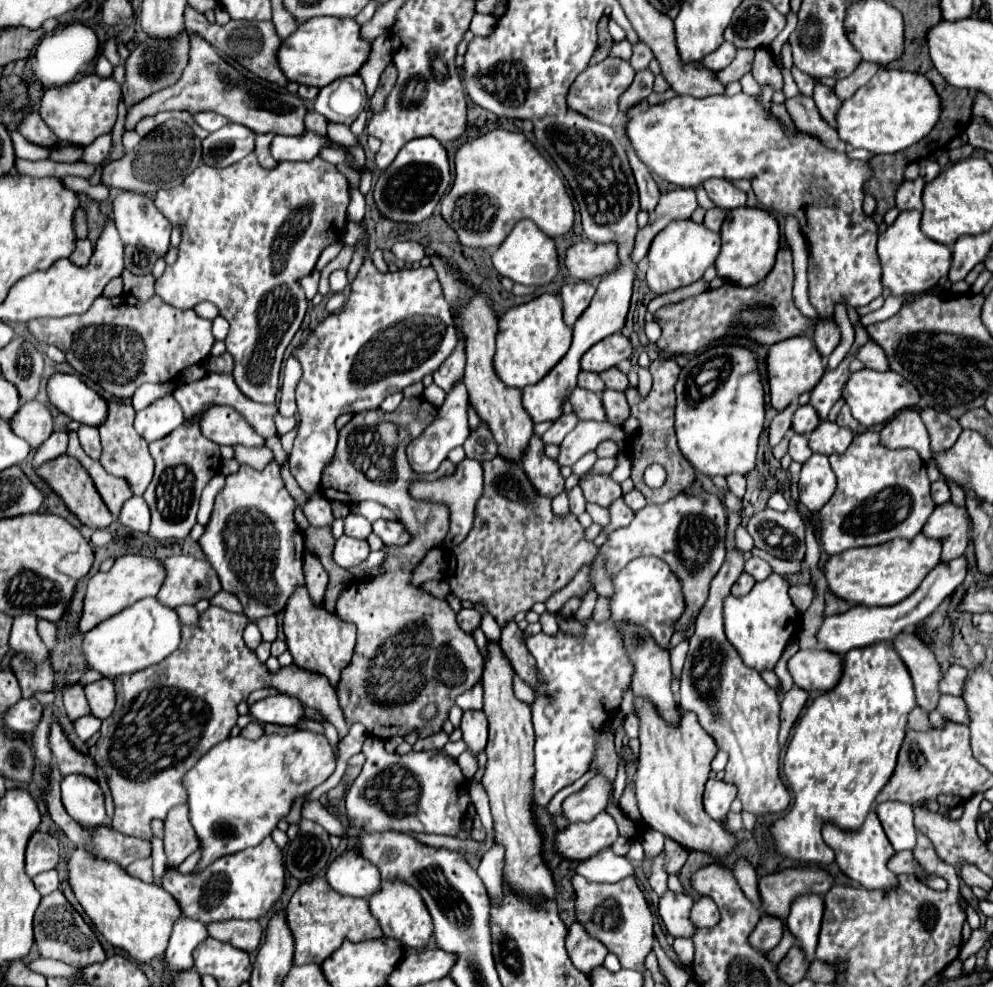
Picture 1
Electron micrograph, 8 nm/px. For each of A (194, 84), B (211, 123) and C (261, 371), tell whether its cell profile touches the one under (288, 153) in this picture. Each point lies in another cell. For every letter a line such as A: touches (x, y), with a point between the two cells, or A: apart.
A: touches (291, 135)
B: apart
C: touches (298, 160)

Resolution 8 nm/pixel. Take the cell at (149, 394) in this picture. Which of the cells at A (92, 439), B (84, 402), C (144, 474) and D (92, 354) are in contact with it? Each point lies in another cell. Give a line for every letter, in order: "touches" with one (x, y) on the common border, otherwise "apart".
A: apart
B: apart
C: touches (132, 405)
D: touches (150, 382)

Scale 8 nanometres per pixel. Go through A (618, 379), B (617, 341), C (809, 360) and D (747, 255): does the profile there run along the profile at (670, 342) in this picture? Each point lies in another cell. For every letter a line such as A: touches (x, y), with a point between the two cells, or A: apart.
A: apart
B: apart
C: touches (789, 337)
D: touches (757, 281)

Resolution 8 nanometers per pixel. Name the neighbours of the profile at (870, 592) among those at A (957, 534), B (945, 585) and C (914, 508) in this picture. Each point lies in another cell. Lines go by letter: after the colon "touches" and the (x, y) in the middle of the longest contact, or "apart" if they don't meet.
A: touches (936, 537)
B: touches (901, 599)
C: touches (875, 545)

